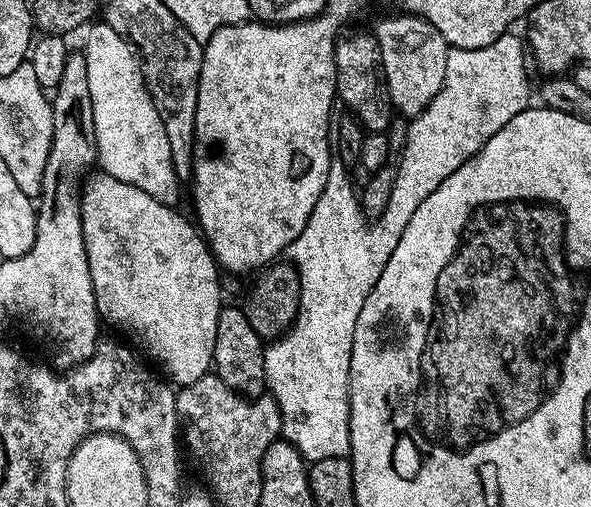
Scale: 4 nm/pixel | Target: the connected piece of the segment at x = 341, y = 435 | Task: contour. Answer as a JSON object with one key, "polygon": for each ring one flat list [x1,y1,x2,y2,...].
{"polygon":[[513,31,504,33,499,39,495,39,495,43,491,43,487,47,479,47,478,49,450,48,447,55,447,75,443,79,443,87,439,91,439,95,435,95,435,99,418,117,414,117,408,122,405,147,399,154,401,163,399,162,396,166,397,178,395,179,394,191,391,193,390,203,387,205,386,210,377,220,370,220,367,224,364,214,361,213,358,190,356,188,353,190,353,185,349,182,350,170,343,163,343,159,335,155,338,151,336,146,337,133,332,127,328,131,329,152,333,156,329,158,327,183,319,195,319,203,315,203,315,211,311,211,311,219,307,219,307,227,303,227,303,231,293,240,291,246,291,254,293,253,291,264,301,280,301,298,297,308,297,318,293,320,292,326,287,332,280,339,274,340,265,350,265,383,268,392,277,400,277,406,281,412,281,437,292,443,301,452,301,456,305,458,306,462,312,463,319,459,343,457,349,453,349,372,351,371,351,343,355,335,355,319,359,319,359,311,363,311,363,303,367,299,367,295,375,287,379,275,383,275,383,267,387,267,387,259,391,259,403,231,407,231,407,223,411,223,411,215,415,215,415,211,421,206,423,199,427,199,427,195,431,195,431,191,435,191,439,187,439,183,443,183,443,179,447,179,447,175,459,171,459,167,463,167,463,163,467,163,467,159,474,157,487,143,487,139,491,139,491,135,495,135,500,129,507,127,507,123,511,123,511,119,515,119,515,115,519,115,524,109,530,108,529,77,525,74,527,49,522,38,520,41,515,33]]}

